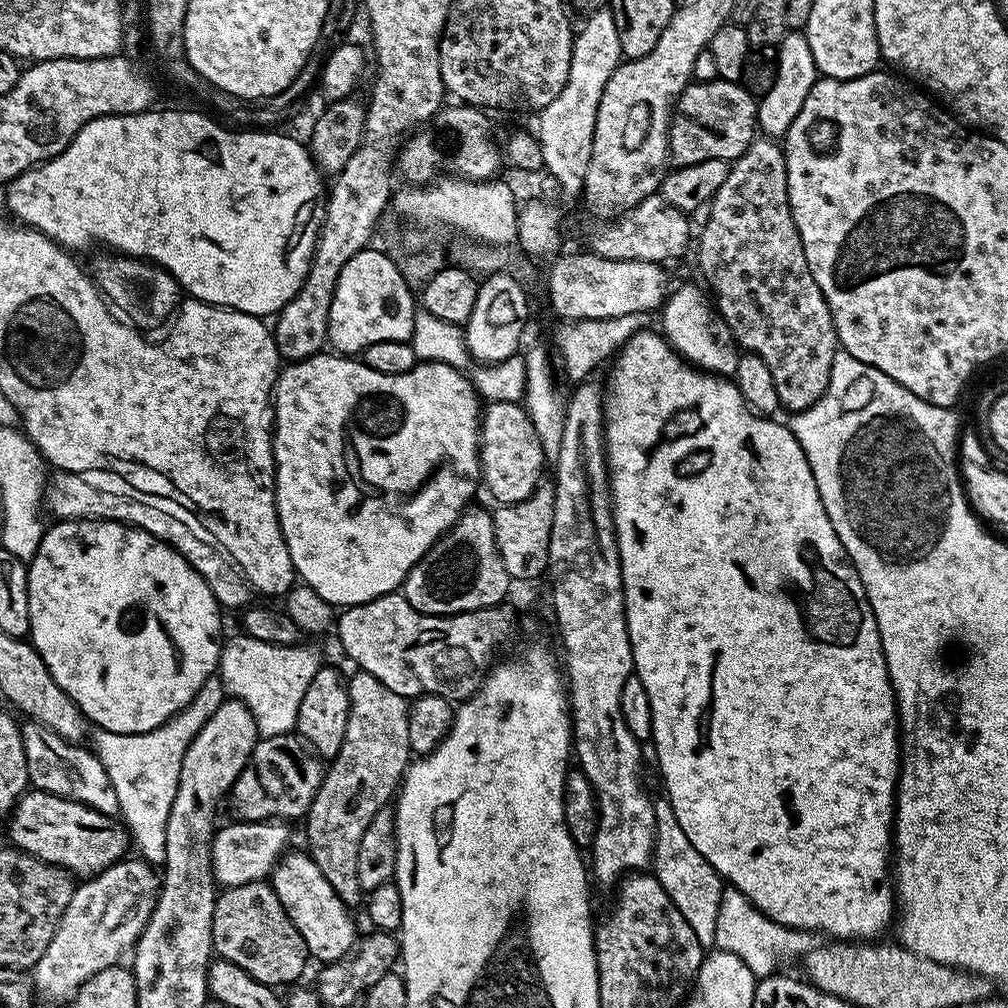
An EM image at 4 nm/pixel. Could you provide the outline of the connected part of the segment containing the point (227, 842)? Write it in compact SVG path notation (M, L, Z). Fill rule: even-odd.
M241 820L217 827L212 838L212 875L221 889L249 884L255 880L267 881L279 864L281 856L289 851L288 828L283 820Z

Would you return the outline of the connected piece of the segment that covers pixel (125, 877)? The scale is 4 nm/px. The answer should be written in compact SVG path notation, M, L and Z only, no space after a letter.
M125 858L118 864L112 864L97 876L77 883L74 894L70 898L70 906L66 906L50 946L46 946L46 954L42 954L42 958L36 963L34 988L39 995L41 992L48 1000L71 1001L76 991L86 981L94 974L113 967L119 961L116 959L124 951L127 953L139 940L142 930L148 925L148 919L152 917L161 881L158 879L157 873L156 876L152 873L155 872L153 865L140 858L132 859Z

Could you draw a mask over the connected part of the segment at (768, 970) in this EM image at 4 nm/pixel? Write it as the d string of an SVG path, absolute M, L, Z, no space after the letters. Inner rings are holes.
M731 886L722 890L721 901L718 905L717 934L715 947L721 952L733 952L750 966L757 978L771 976L777 971L776 956L803 957L805 952L821 948L826 943L825 937L818 932L785 928L769 920L743 896L740 891Z

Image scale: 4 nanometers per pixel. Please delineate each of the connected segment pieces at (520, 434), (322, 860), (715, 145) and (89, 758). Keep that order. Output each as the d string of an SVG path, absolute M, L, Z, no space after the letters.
M491 401L483 409L478 427L480 430L480 476L483 487L484 484L488 487L488 492L496 499L497 505L521 503L531 495L533 489L540 483L542 479L540 471L546 468L542 442L539 441L538 434L535 433L534 423L529 418L527 409L520 402Z
M369 672L353 673L352 680L350 676L347 681L348 721L344 741L338 754L331 757L306 817L306 851L318 870L322 870L326 882L334 886L334 894L349 906L362 900L358 882L358 846L362 846L362 834L366 834L370 818L397 795L411 753L407 730L409 701L394 694L390 686L382 686Z
M701 80L699 82L689 83L688 87L680 93L675 105L674 115L672 118L672 126L668 129L668 151L670 153L670 160L673 165L679 166L681 164L693 164L694 162L710 162L710 158L718 158L719 160L727 160L729 162L737 160L746 149L752 145L752 141L757 139L758 125L756 123L756 106L758 103L757 97L751 96L746 89L743 88L743 83L734 80Z
M35 722L21 727L22 742L26 750L26 770L28 782L33 789L41 792L53 792L56 796L65 796L68 800L77 800L80 804L89 804L107 816L116 816L120 811L118 794L110 786L110 778L97 758L95 751L71 740L64 740L54 730Z

